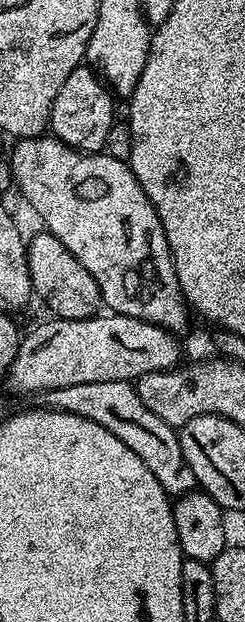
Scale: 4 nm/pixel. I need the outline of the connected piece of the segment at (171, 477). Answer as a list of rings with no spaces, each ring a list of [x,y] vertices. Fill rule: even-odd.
[[[132,381],[81,382],[81,386],[65,386],[61,390],[44,392],[41,400],[56,412],[84,416],[121,438],[121,442],[125,442],[125,446],[129,446],[129,450],[133,450],[133,454],[137,454],[137,458],[141,458],[141,462],[153,470],[153,478],[161,482],[168,496],[178,498],[196,487],[193,470],[189,470],[189,462],[185,462],[185,454],[181,454],[178,431],[161,422],[161,418],[157,418],[157,414],[153,414],[153,410],[141,402]]]

